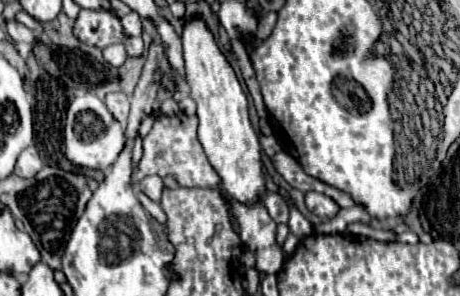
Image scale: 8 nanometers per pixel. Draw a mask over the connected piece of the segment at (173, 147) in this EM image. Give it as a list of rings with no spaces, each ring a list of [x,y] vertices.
[[[178,113],[178,115],[158,115],[154,121],[152,131],[144,137],[144,153],[142,159],[136,165],[136,171],[132,173],[132,181],[140,183],[146,175],[172,175],[178,185],[182,187],[204,187],[204,189],[216,189],[222,191],[222,181],[218,177],[218,173],[212,169],[200,141],[196,135],[198,129],[198,117],[196,115],[186,115],[186,113]]]

